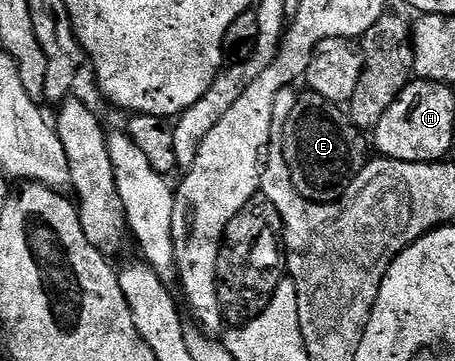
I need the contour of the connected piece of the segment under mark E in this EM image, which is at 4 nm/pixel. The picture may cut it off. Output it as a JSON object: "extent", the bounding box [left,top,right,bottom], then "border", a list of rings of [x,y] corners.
{"extent":[281,90,371,205],"border":[[[310,90],[298,94],[295,109],[291,109],[291,117],[287,117],[281,136],[283,157],[295,189],[307,201],[322,205],[336,204],[344,200],[341,199],[344,195],[346,198],[371,151],[366,132],[355,126],[338,104]]]}

